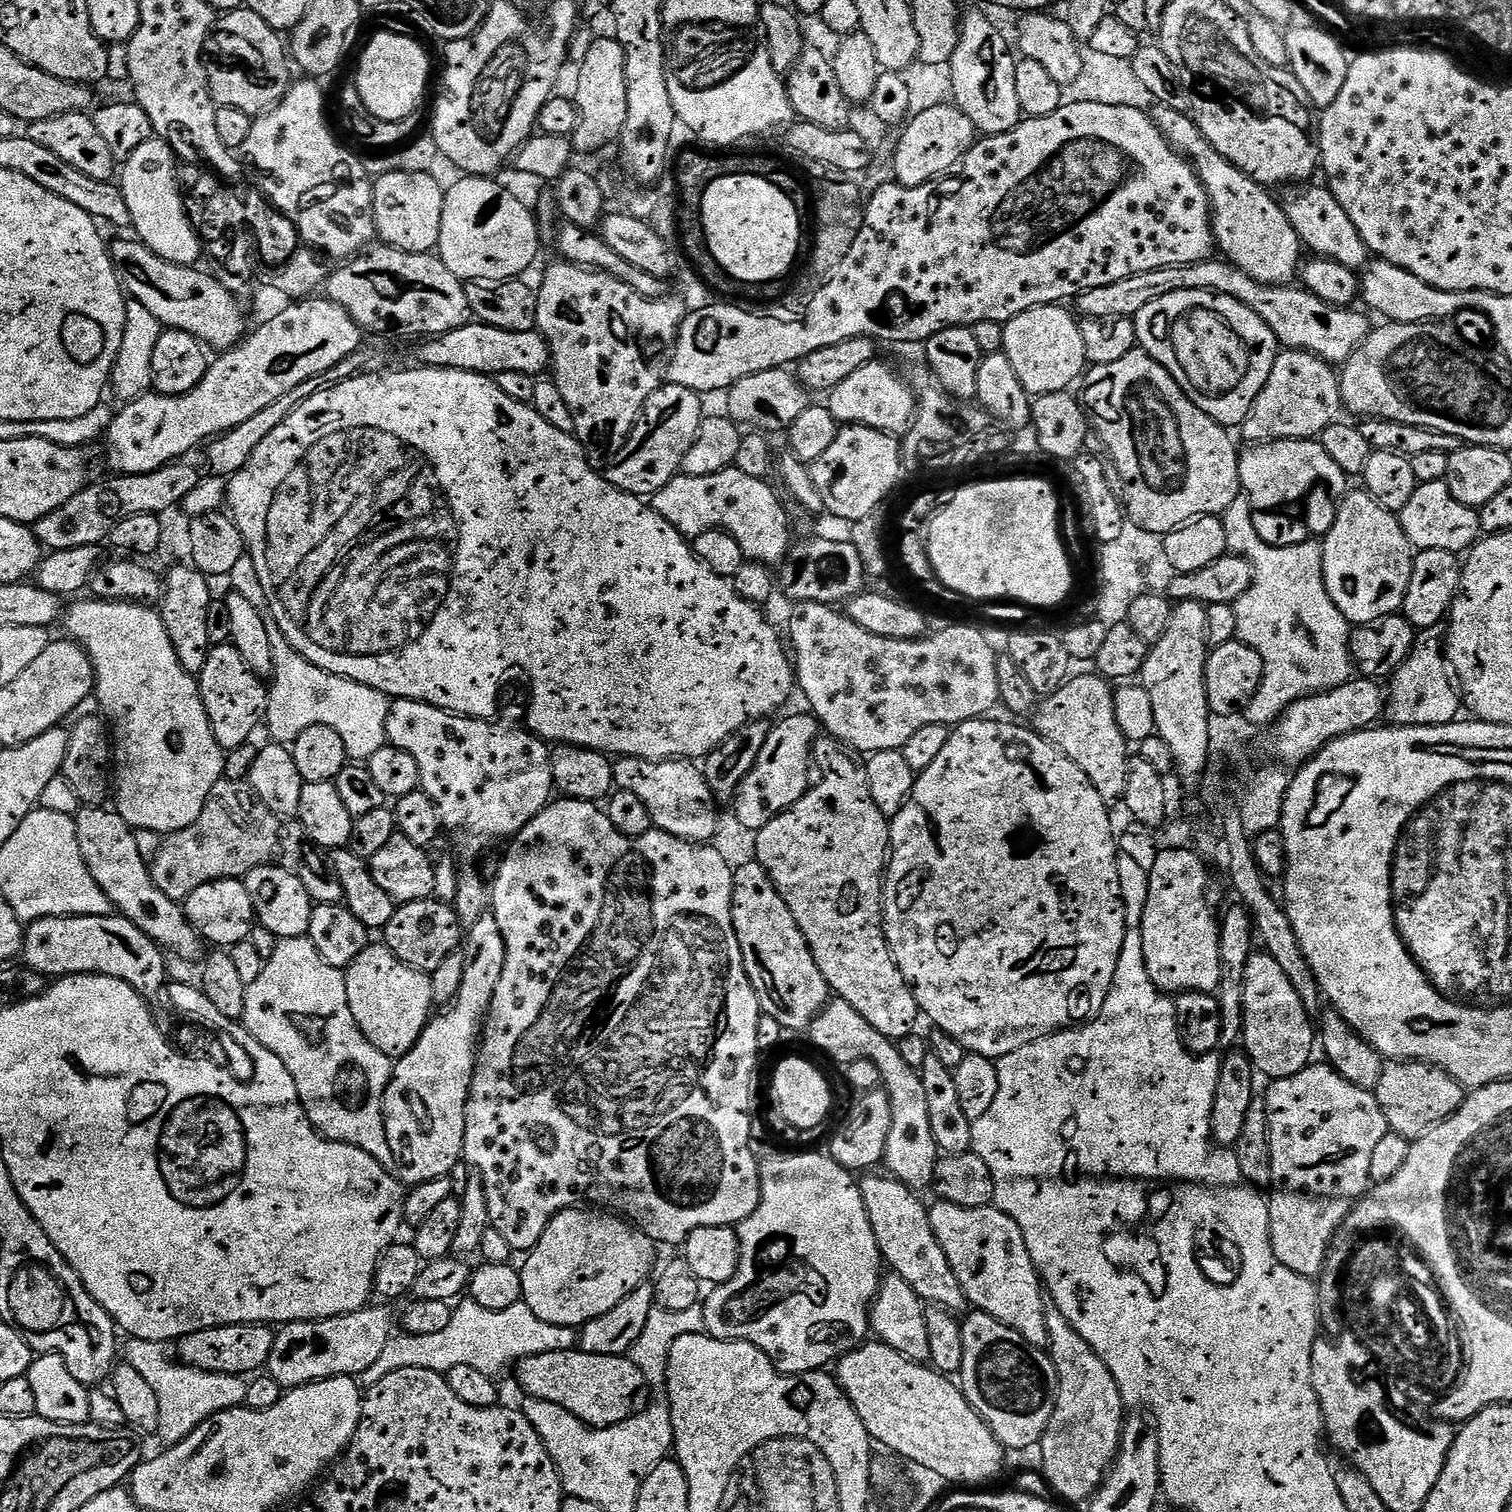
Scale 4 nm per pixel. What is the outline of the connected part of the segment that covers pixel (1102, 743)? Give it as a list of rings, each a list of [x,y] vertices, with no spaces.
[[[1099,674],[1091,675],[1073,675],[1055,692],[1056,724],[1064,728],[1062,751],[1094,782],[1104,803],[1112,806],[1126,794],[1130,741],[1118,726],[1113,685]]]

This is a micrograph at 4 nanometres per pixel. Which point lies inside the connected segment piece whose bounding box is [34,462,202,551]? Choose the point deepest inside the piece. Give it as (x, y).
(89, 517)

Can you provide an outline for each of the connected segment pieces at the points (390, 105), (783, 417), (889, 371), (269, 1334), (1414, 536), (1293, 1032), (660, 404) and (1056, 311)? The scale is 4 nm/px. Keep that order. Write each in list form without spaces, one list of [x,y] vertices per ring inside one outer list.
[[[380,32],[365,46],[354,83],[360,91],[360,101],[366,110],[370,110],[370,114],[374,114],[374,118],[382,118],[386,122],[408,120],[411,112],[423,102],[424,91],[428,88],[428,56],[418,41],[408,36],[399,36],[396,32]]]
[[[788,368],[762,370],[758,374],[750,374],[727,389],[727,396],[727,415],[737,424],[741,426],[749,424],[747,426],[749,429],[759,430],[764,434],[773,434],[772,432],[778,431],[779,428],[780,431],[786,430],[810,403],[808,389],[800,383],[797,373]]]
[[[873,362],[862,366],[862,370],[850,374],[850,378],[846,378],[846,382],[838,382],[838,386],[834,386],[831,392],[827,393],[826,407],[830,410],[830,414],[834,414],[837,422],[844,426],[861,424],[862,426],[870,426],[874,430],[893,434],[907,433],[916,415],[916,394],[912,391],[911,383],[905,377],[903,380],[890,365],[880,363]]]
[[[227,1324],[183,1336],[175,1345],[175,1355],[179,1363],[189,1368],[244,1378],[259,1373],[267,1365],[275,1338],[276,1332],[267,1324]]]
[[[1444,480],[1417,483],[1414,495],[1410,498],[1410,502],[1406,502],[1406,506],[1402,506],[1398,519],[1413,549],[1422,552],[1446,550],[1464,554],[1482,536],[1479,511],[1458,502],[1458,498],[1450,494],[1450,486]]]
[[[1264,950],[1253,951],[1246,962],[1242,1033],[1242,1048],[1252,1059],[1253,1069],[1261,1077],[1268,1076],[1269,1081],[1290,1078],[1308,1067],[1313,1059],[1312,1048],[1314,1052],[1317,1044],[1318,1032],[1314,1020],[1307,1016],[1285,971]]]
[[[665,383],[644,404],[644,411],[639,420],[636,421],[632,435],[624,443],[618,459],[609,464],[606,469],[606,478],[619,492],[628,492],[632,496],[651,498],[666,482],[673,480],[684,467],[684,459],[694,442],[694,438],[700,429],[700,421],[706,415],[706,409],[700,405],[701,393],[692,388],[678,386],[677,384]]]
[[[1042,304],[1038,308],[1031,308],[1026,310],[1022,314],[1018,314],[1013,320],[1007,321],[1004,324],[1004,347],[1003,352],[1010,358],[1010,366],[1014,366],[1014,374],[1018,374],[1018,382],[1022,382],[1022,386],[1028,393],[1033,397],[1045,396],[1046,394],[1054,394],[1055,392],[1062,392],[1071,389],[1072,383],[1079,381],[1083,377],[1086,371],[1086,361],[1084,359],[1084,347],[1082,346],[1082,334],[1080,333],[1080,326],[1077,317],[1073,315],[1071,311],[1067,312],[1067,307],[1061,306],[1060,304]]]

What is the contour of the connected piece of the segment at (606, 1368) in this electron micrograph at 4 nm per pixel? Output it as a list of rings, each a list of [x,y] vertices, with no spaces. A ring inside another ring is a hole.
[[[579,1350],[547,1352],[519,1361],[520,1384],[533,1400],[554,1402],[570,1413],[573,1421],[590,1428],[609,1428],[648,1407],[648,1379],[627,1355],[599,1356]]]

